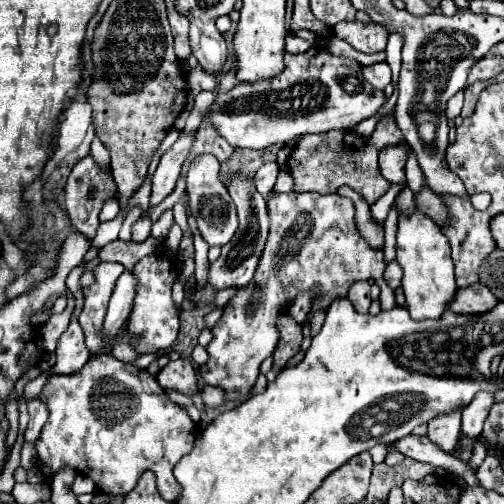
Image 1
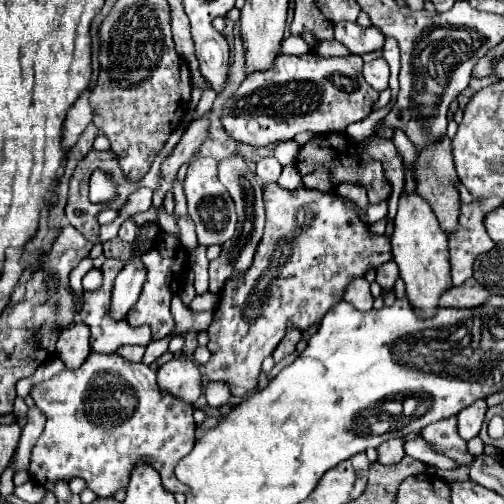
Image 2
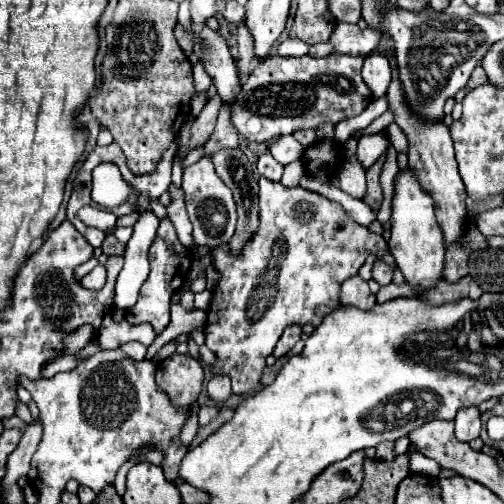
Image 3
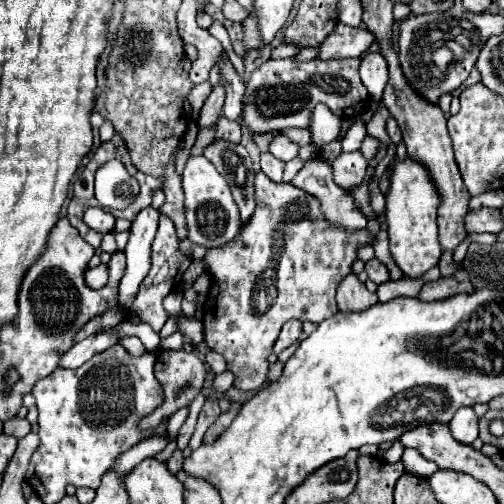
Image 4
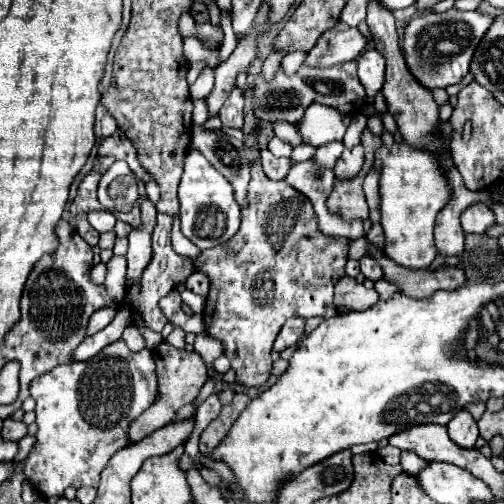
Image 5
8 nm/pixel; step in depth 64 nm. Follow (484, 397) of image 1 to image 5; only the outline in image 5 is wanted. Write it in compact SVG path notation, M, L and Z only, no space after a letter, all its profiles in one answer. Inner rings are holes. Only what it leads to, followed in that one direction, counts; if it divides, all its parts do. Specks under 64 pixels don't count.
M458 412L448 422L448 436L452 442L456 442L460 448L474 448L479 437L477 423L468 412Z

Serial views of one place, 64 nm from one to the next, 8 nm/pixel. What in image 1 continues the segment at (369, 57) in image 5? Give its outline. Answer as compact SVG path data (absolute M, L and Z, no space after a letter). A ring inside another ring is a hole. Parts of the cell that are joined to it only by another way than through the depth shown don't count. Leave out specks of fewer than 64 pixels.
M386 62L364 66L362 72L364 72L364 78L378 90L384 90L390 84L390 66Z

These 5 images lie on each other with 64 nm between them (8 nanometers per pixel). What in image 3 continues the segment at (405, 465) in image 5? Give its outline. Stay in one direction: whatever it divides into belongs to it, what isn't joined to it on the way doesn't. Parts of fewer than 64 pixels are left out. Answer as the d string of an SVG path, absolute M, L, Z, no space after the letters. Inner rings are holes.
M408 452L408 460L410 460L410 472L412 474L428 474L432 478L436 478L440 474L440 466L434 460L428 460L426 456L422 456L420 452Z

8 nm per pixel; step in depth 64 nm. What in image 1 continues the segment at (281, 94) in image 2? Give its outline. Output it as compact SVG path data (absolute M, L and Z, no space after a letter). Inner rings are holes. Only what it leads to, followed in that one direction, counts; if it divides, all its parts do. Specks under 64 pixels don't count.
M312 46L312 48L310 48L308 52L304 52L304 54L286 54L286 56L284 56L284 70L282 70L278 76L266 78L266 80L256 80L256 82L246 82L246 84L236 84L228 94L216 96L216 100L214 100L214 104L212 104L212 108L210 108L210 112L206 114L206 118L210 118L212 126L220 132L220 136L224 136L224 138L226 138L232 146L236 146L236 148L268 148L268 146L272 146L272 144L286 144L286 142L294 140L294 138L300 136L300 134L322 134L322 132L330 132L330 130L350 130L354 124L358 124L358 122L370 118L372 114L376 114L376 110L378 110L384 102L386 102L384 92L374 90L374 88L364 80L364 76L362 76L362 64L360 64L358 60L352 60L352 58L338 58L338 56L328 54L322 46L320 46L320 48L318 48L318 46Z

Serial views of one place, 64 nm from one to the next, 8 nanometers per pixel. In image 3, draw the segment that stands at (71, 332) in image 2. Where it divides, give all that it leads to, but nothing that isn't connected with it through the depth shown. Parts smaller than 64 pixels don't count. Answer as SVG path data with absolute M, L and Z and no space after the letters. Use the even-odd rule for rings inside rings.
M90 324L80 326L76 332L72 332L72 336L68 336L68 340L64 340L66 342L66 352L76 354L76 350L80 350L90 338L92 338L92 326Z

